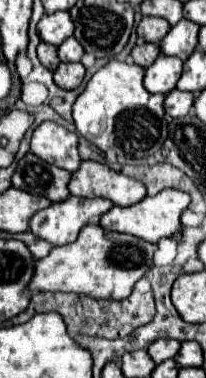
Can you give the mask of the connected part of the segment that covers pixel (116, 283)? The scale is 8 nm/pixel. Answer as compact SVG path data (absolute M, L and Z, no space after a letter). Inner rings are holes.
M88 225L80 231L76 243L54 247L48 257L36 261L36 275L30 283L32 291L66 291L94 299L124 299L132 293L138 279L152 265L156 245L144 243L132 235L104 231L100 225Z

